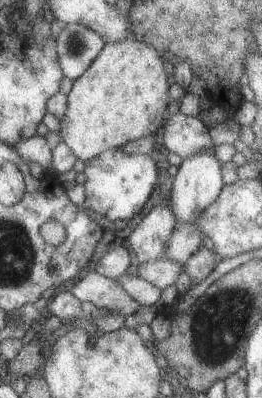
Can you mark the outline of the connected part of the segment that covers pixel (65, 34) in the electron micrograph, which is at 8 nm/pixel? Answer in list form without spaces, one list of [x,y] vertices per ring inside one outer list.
[[[80,23],[62,27],[53,47],[61,73],[73,81],[90,66],[105,43],[97,32]]]

